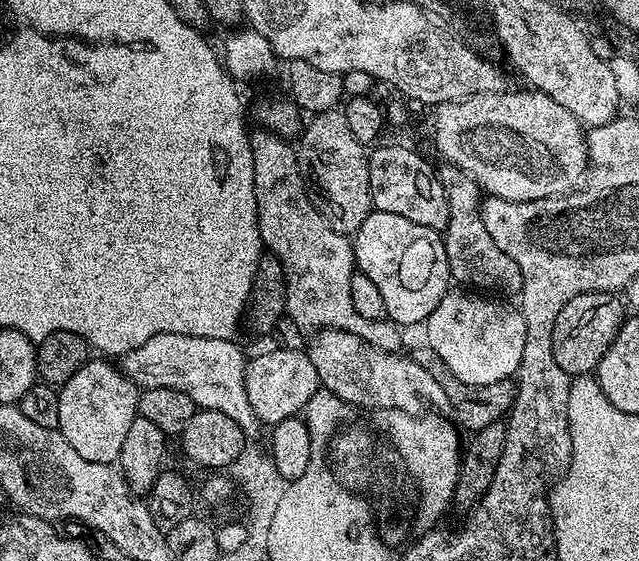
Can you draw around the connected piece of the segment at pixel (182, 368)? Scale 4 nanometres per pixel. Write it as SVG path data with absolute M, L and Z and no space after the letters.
M163 333L151 337L151 341L139 345L139 349L128 351L120 360L119 367L138 388L179 389L179 393L187 393L198 408L227 413L227 417L231 417L231 421L235 421L235 425L239 425L247 437L253 437L259 430L259 424L255 409L251 409L251 401L247 401L247 355L235 344L233 339Z

